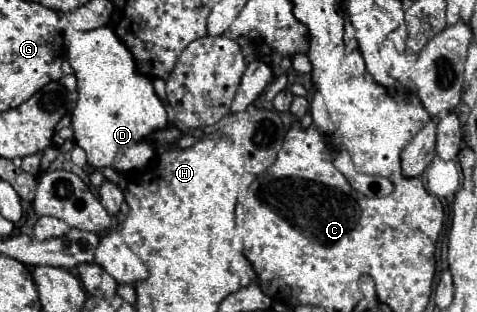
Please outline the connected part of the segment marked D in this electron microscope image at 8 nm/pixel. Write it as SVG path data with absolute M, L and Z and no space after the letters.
M109 26L71 32L67 60L75 70L79 94L71 114L71 126L75 130L75 142L87 152L89 164L93 168L111 166L119 172L141 168L153 156L149 136L167 126L167 112L153 90L151 78L137 70L131 52Z

